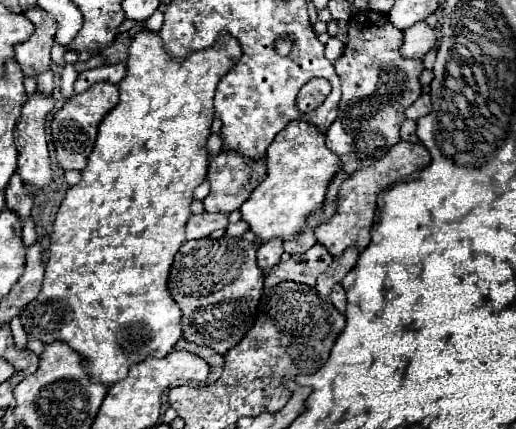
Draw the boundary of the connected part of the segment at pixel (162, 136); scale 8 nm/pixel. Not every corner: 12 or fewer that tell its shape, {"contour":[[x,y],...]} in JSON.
{"contour":[[230,34],[128,46],[50,234],[28,336],[112,386],[182,336],[168,292]]}

